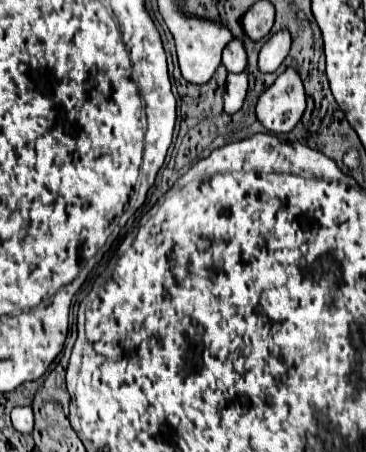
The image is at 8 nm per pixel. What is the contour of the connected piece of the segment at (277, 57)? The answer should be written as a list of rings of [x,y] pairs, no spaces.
[[[281,29],[275,35],[271,35],[271,39],[263,45],[259,53],[259,69],[263,73],[273,73],[283,63],[283,59],[289,55],[291,43],[293,39],[287,29]]]

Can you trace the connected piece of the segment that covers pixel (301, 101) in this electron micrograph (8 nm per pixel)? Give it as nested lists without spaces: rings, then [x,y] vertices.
[[[289,67],[259,97],[257,119],[271,133],[291,131],[305,111],[305,87],[297,69]]]

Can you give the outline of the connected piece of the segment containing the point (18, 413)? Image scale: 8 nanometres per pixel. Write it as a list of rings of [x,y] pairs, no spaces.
[[[15,407],[11,411],[11,421],[17,431],[31,433],[33,431],[33,409],[31,407]]]

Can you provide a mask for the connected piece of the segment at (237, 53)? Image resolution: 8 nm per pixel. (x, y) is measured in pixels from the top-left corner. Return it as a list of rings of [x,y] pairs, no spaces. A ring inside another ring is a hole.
[[[233,37],[229,45],[223,49],[223,65],[227,67],[229,73],[239,73],[247,67],[247,53],[241,39]]]

